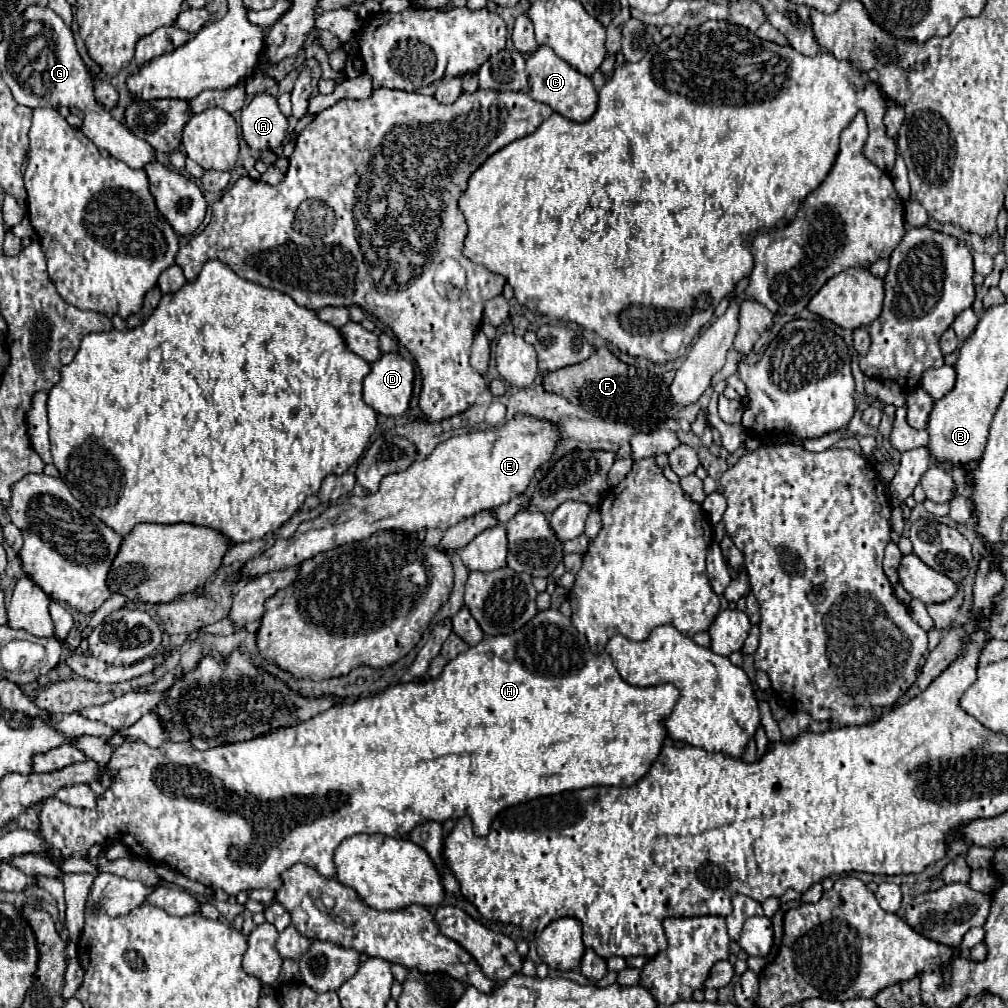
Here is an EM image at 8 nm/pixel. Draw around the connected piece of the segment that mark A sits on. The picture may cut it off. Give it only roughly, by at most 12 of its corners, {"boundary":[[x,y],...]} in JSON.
{"boundary":[[271,94],[241,110],[243,138],[253,150],[275,150],[287,118]]}

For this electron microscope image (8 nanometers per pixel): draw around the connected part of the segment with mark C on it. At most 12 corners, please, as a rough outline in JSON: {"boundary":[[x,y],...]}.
{"boundary":[[549,46],[527,58],[527,94],[573,122],[597,110],[589,76]]}

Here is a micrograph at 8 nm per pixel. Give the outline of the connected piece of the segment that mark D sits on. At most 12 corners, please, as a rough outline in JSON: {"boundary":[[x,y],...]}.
{"boundary":[[381,354],[363,380],[363,400],[383,416],[409,408],[415,370]]}

